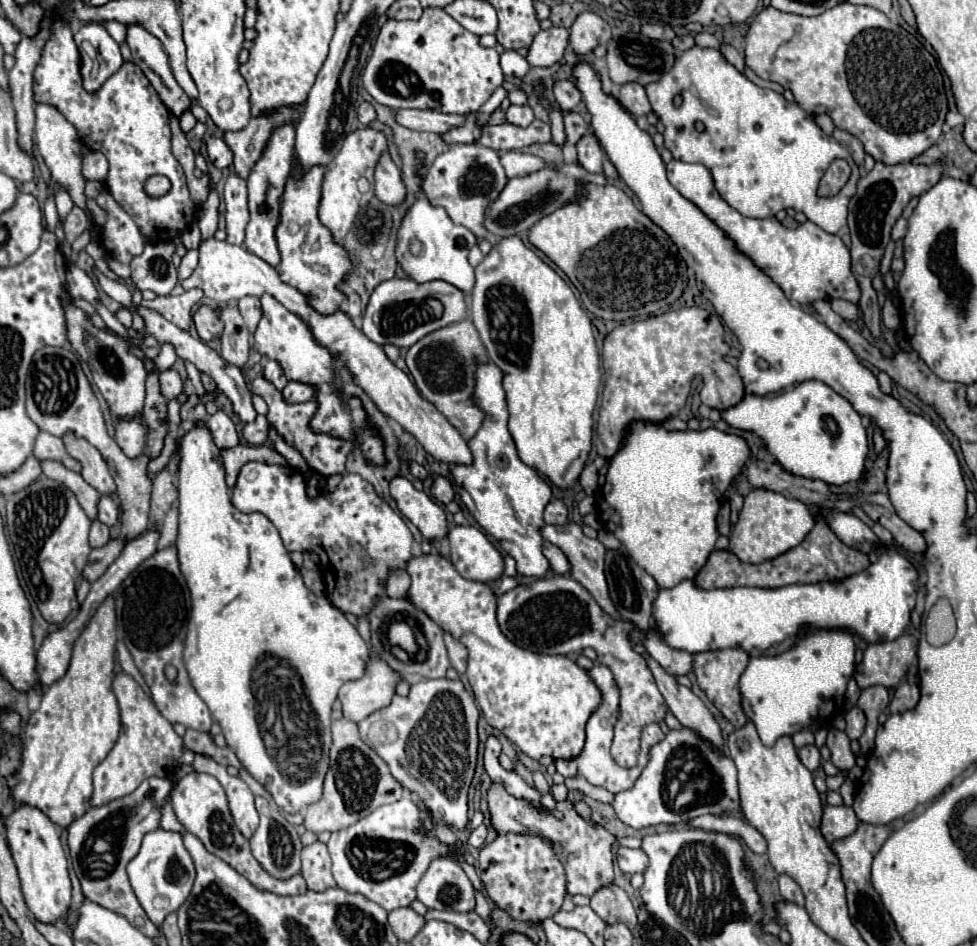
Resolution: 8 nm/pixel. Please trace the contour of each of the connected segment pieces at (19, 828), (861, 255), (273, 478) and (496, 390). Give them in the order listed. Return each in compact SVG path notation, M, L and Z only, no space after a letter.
M15 807L7 819L7 843L19 871L21 891L29 911L41 923L55 925L57 921L65 921L71 907L71 881L67 857L51 819L35 807Z
M881 161L875 163L875 167L865 173L857 181L857 193L849 201L849 233L851 233L851 271L861 287L861 299L859 307L863 311L863 321L873 333L873 337L879 337L879 325L881 325L881 307L877 303L877 291L873 289L873 277L879 273L879 263L883 257L883 251L887 243L891 241L891 229L895 221L901 217L905 205L913 199L931 189L939 177L943 177L945 163L935 165L913 165L913 163L899 163L899 165L885 165Z
M249 461L241 467L237 475L237 483L231 493L231 503L243 513L259 511L267 515L267 519L277 527L287 551L313 551L321 555L321 573L327 585L327 597L343 613L367 615L367 609L371 609L371 601L375 601L375 597L385 595L387 571L395 567L405 567L407 559L411 559L413 535L407 529L405 521L399 513L395 513L387 503L377 497L369 481L361 479L355 473L343 475L339 487L333 493L321 493L317 499L309 499L305 495L305 477L293 467Z
M493 363L479 365L475 401L483 409L485 421L479 433L469 441L473 463L453 465L451 475L461 501L475 517L475 521L501 543L505 553L517 561L517 573L525 577L543 577L549 571L549 565L541 553L543 537L539 529L545 523L543 511L551 499L551 487L539 477L539 473L535 473L533 467L523 465L523 461L517 457L515 443L511 441L507 429L507 401L501 379L503 373L499 373Z

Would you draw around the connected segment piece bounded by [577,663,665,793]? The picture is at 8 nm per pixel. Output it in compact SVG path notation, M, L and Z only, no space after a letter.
M595 663L589 671L589 677L593 679L593 683L599 687L601 691L601 705L591 713L589 721L587 721L587 739L585 739L585 747L583 751L577 755L577 765L579 765L579 775L583 775L591 785L597 785L597 787L603 787L611 793L621 793L621 791L627 791L635 785L637 777L641 775L641 771L645 769L647 761L649 761L649 749L663 741L663 731L659 729L659 725L647 725L643 729L643 743L641 743L641 755L639 755L639 763L633 767L633 769L623 769L619 765L615 765L611 753L609 753L609 747L611 747L611 737L613 737L613 725L619 717L619 689L611 677L611 671L605 667L605 665L599 665Z

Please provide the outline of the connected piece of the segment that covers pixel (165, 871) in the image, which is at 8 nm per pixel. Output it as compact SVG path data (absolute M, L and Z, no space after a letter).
M161 827L143 837L139 853L127 865L127 873L141 907L157 927L171 911L177 911L183 905L195 881L195 865L183 845L183 835L175 831L165 831Z

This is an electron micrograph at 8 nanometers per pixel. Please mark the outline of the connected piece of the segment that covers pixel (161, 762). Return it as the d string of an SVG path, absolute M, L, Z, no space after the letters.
M123 671L117 673L113 677L113 691L121 709L121 733L111 753L93 771L95 791L91 797L91 805L95 807L107 805L113 799L133 793L147 777L173 775L173 771L179 767L179 757L185 751L183 739L173 731L173 725L155 709L153 701L131 675Z

